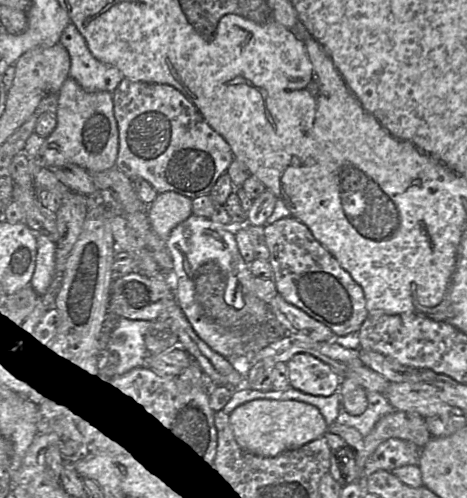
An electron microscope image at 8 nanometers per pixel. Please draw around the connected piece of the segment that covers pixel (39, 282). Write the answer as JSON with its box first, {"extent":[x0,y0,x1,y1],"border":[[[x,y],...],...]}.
{"extent":[30,234,56,294],"border":[[[35,234],[37,243],[36,265],[30,281],[30,286],[37,294],[47,292],[55,276],[56,242],[44,234]]]}

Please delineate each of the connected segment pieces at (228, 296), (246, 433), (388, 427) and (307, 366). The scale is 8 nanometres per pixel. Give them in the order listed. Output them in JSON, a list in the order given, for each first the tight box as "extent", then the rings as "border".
[{"extent":[165,214,271,377],"border":[[[191,214],[165,240],[173,269],[167,273],[178,306],[197,336],[213,351],[229,359],[244,377],[249,357],[229,358],[234,347],[247,342],[271,317],[268,304],[254,294],[254,276],[237,247],[233,226]]]},{"extent":[229,399,327,457],"border":[[[255,399],[237,406],[229,420],[237,444],[246,452],[275,457],[324,436],[327,424],[315,406],[297,400]]]},{"extent":[356,410,432,480],"border":[[[395,410],[383,416],[371,432],[363,437],[363,449],[356,454],[358,480],[366,460],[381,443],[390,438],[412,442],[422,449],[432,436],[426,427],[425,418],[417,413]]]},{"extent":[288,353,342,397],"border":[[[297,353],[288,362],[292,388],[313,396],[327,397],[339,391],[342,376],[308,353]]]}]

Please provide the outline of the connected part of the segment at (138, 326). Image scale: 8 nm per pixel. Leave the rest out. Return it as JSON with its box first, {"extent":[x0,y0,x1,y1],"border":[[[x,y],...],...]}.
{"extent":[105,318,152,375],"border":[[[118,318],[107,342],[105,350],[116,352],[118,362],[115,375],[122,375],[136,367],[146,366],[148,350],[145,335],[152,321]]]}

